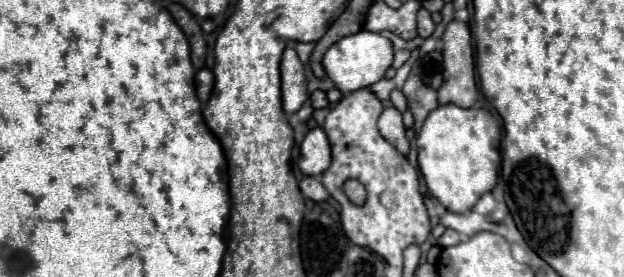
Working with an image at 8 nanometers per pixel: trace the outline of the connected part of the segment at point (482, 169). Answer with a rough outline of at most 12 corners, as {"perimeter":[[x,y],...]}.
{"perimeter":[[435,108],[416,136],[429,192],[469,212],[497,184],[499,124]]}

